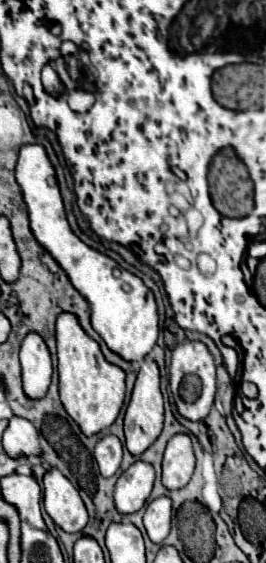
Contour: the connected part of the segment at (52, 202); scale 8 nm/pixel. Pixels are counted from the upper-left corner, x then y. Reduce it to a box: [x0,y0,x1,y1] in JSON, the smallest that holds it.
[16,143,160,361]

